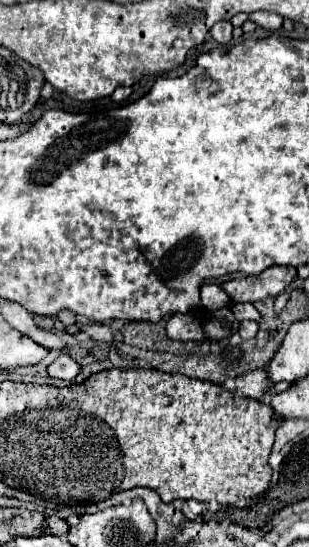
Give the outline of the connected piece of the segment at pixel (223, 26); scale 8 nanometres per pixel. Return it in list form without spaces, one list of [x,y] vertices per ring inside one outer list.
[[[219,21],[215,23],[215,27],[211,29],[211,37],[217,41],[217,43],[229,43],[231,41],[231,31],[233,31],[233,25],[229,21]]]

